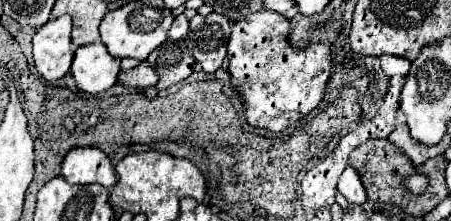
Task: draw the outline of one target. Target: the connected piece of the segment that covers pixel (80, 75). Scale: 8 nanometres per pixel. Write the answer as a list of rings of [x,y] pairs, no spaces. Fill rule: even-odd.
[[[102,42],[80,46],[74,54],[72,76],[76,86],[88,94],[100,94],[116,84],[120,72],[120,58],[108,54]]]

